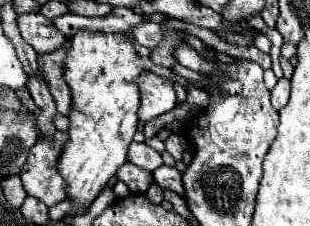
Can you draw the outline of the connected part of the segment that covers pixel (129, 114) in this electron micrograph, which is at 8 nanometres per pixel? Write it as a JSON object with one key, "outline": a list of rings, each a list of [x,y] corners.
{"outline":[[[81,29],[69,39],[69,43],[71,45],[67,49],[63,77],[73,93],[73,109],[69,113],[69,119],[71,119],[71,127],[67,131],[69,141],[59,159],[59,171],[67,181],[67,189],[69,189],[67,197],[81,205],[91,205],[93,199],[105,187],[105,183],[127,161],[127,149],[137,131],[137,123],[139,123],[137,111],[141,105],[141,93],[135,79],[143,73],[145,63],[125,33],[101,33],[101,31]]]}

